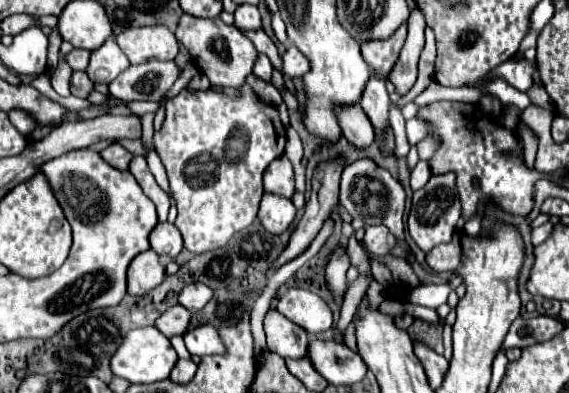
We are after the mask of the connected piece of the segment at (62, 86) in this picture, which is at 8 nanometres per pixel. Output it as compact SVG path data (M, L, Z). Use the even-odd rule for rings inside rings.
M60 61L58 67L56 67L56 71L50 75L50 85L52 85L52 89L54 89L58 95L62 95L62 97L70 97L70 89L68 89L70 73L72 73L70 65L68 65L66 61Z

